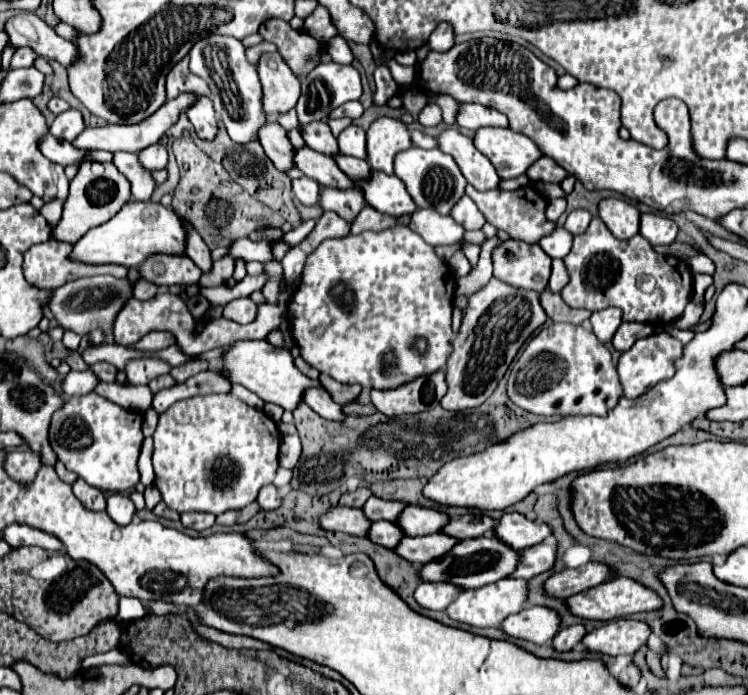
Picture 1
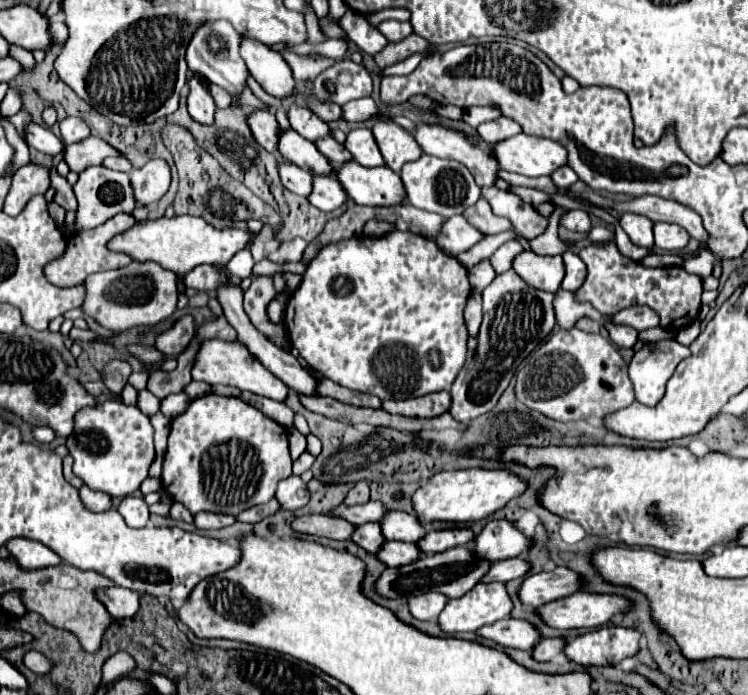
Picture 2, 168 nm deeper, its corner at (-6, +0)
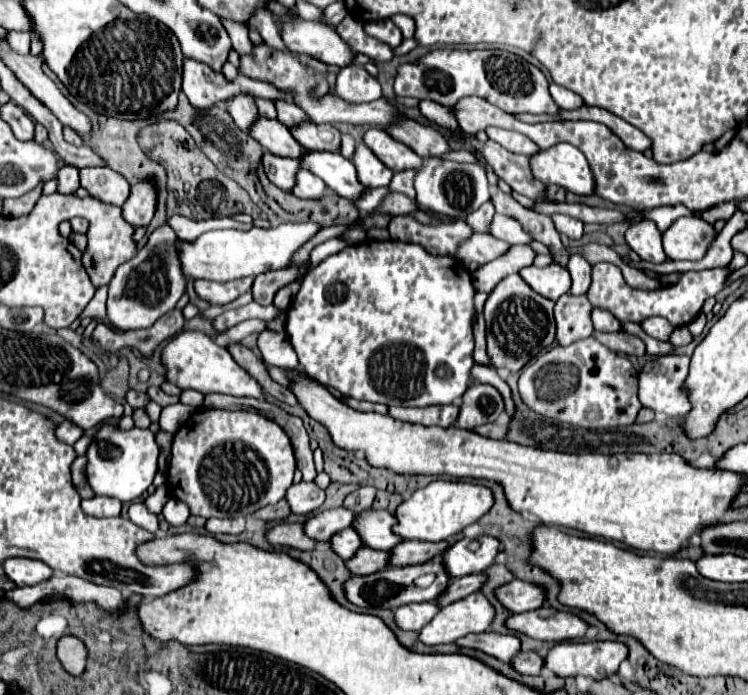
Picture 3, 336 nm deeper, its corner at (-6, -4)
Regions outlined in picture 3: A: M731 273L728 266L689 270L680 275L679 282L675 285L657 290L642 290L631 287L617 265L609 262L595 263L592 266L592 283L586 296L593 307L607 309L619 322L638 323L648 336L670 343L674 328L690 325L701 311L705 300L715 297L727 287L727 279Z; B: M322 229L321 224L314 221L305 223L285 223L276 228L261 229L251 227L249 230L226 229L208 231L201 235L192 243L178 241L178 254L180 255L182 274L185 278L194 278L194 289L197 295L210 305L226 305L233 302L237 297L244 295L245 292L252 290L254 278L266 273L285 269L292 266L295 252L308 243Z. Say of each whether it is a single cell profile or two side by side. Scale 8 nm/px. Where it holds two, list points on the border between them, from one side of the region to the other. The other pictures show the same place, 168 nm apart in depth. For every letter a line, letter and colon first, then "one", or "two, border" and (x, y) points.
A: two, border (639, 323), (648, 316), (659, 315), (673, 328)
B: two, border (253, 278), (242, 276), (224, 282), (204, 278), (197, 278), (195, 280)

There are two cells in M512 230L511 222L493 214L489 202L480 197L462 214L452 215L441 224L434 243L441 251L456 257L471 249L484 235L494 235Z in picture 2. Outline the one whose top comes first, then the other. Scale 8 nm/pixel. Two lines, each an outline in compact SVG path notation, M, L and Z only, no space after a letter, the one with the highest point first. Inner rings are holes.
M480 197L473 206L467 207L462 214L469 224L483 233L483 236L512 230L511 222L493 214L489 202L484 197Z
M457 214L444 220L434 243L447 255L456 257L459 253L471 249L481 238L483 233L469 224L463 214Z

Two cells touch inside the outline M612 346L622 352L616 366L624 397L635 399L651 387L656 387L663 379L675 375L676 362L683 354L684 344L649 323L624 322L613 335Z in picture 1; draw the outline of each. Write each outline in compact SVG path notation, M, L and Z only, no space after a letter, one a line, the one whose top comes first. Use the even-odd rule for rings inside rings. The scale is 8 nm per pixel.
M624 322L613 335L612 346L620 352L628 351L637 340L658 331L649 323Z
M660 330L637 340L631 349L622 352L617 371L624 391L624 397L635 399L647 393L651 387L656 387L663 379L675 375L676 362L683 354L684 344L677 338Z

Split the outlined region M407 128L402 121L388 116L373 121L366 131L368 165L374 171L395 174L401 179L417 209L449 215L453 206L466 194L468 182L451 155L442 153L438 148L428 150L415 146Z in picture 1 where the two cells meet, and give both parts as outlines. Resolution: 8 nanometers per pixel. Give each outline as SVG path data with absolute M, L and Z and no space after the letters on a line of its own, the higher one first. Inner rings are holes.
M392 117L377 118L366 131L368 165L374 171L394 174L394 157L414 146L405 124Z
M414 145L400 152L394 157L394 174L405 183L417 209L434 210L441 215L449 215L453 206L466 194L468 182L455 159L438 148L428 150Z

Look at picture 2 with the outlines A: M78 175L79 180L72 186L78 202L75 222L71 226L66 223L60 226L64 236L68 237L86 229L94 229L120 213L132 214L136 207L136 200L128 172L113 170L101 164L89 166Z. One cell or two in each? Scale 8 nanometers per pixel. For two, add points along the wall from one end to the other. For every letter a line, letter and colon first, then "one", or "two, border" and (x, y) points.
A: one

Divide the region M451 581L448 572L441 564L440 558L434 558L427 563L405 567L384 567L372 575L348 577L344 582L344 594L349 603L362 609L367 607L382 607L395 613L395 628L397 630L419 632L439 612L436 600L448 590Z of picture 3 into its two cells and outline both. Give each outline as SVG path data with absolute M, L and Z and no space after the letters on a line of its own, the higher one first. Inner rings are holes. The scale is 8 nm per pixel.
M434 558L427 563L409 565L405 567L384 567L372 575L348 577L344 582L344 594L349 603L362 609L367 607L382 607L383 609L395 610L409 603L436 602L444 591L448 590L451 581L448 572L441 564L440 558Z
M436 602L409 603L393 610L397 630L419 632L439 612Z

